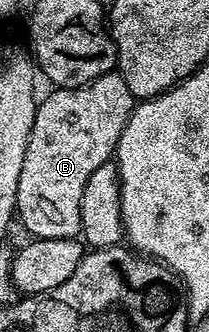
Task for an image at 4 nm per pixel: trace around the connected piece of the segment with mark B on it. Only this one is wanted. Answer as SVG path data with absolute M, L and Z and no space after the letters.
M117 72L105 74L71 90L54 88L51 91L46 99L43 97L39 101L32 132L28 136L24 168L20 168L20 184L16 192L16 218L34 238L78 238L82 233L80 196L84 196L84 184L88 184L88 176L92 176L100 164L115 157L120 132L124 132L124 124L128 124L136 99L132 92L128 92L128 84L124 84Z

